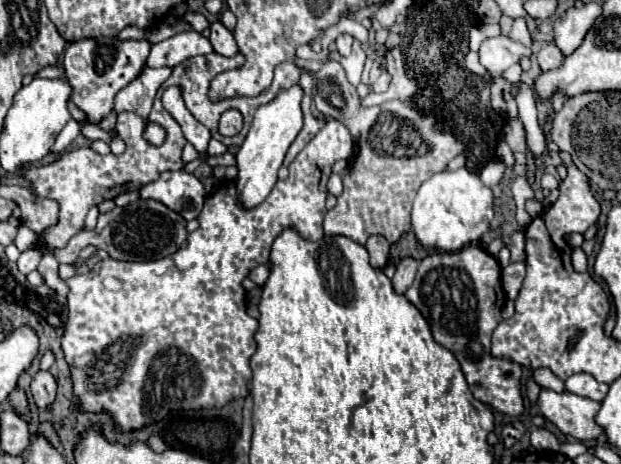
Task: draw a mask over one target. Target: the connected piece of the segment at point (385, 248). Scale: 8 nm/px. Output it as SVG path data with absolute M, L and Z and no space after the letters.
M369 237L369 241L365 243L365 249L369 253L371 267L383 269L387 265L387 261L389 261L389 243L383 237Z

